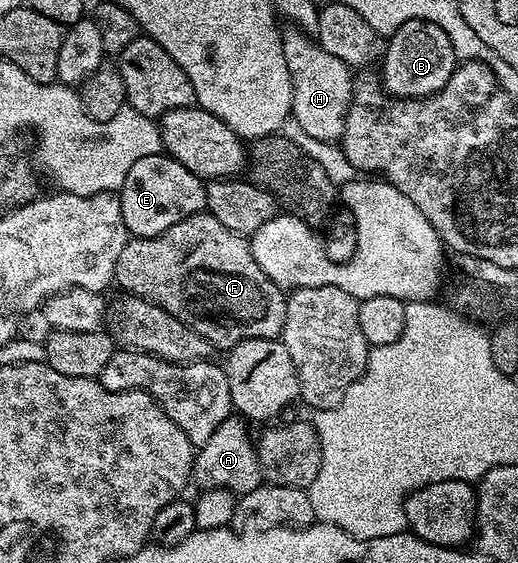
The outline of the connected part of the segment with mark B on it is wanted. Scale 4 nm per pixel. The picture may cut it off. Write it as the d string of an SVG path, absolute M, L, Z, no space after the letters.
M410 20L392 32L386 41L387 53L383 56L383 91L389 96L413 100L440 92L454 74L457 61L453 44L441 26L428 20Z

